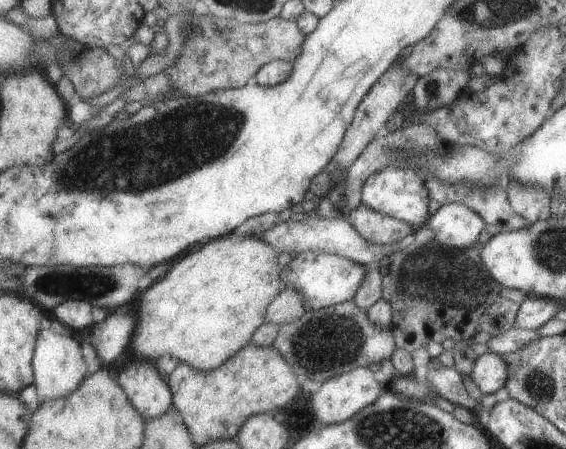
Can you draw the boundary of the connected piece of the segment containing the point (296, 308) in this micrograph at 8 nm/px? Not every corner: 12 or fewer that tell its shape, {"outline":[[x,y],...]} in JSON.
{"outline":[[286,287],[264,323],[284,326],[308,311],[300,291]]}

